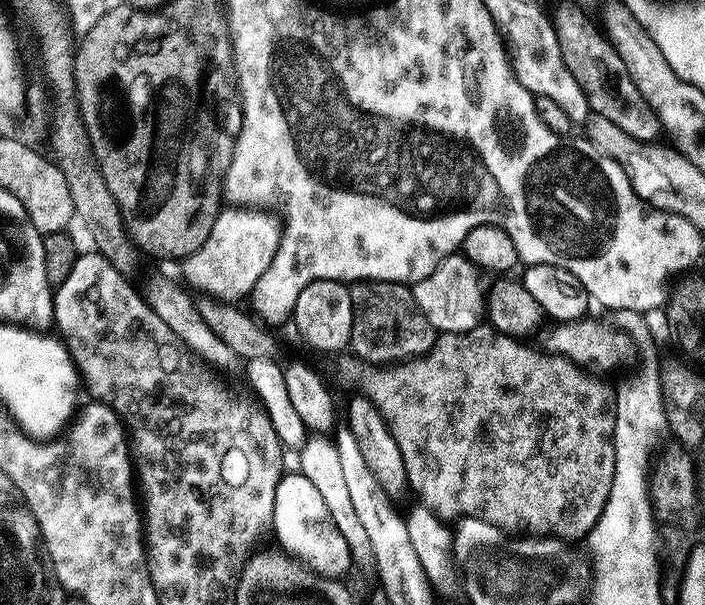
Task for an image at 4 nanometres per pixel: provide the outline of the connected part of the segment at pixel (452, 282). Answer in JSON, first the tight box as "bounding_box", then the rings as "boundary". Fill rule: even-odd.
{"bounding_box":[411,254,486,333],"boundary":[[[453,254],[446,257],[426,278],[417,280],[411,285],[416,305],[422,310],[422,314],[426,314],[430,326],[434,326],[437,333],[468,332],[481,323],[480,315],[482,318],[486,312],[486,296],[482,288],[480,292],[480,280],[476,275],[478,269],[475,264],[471,264],[462,254]]]}

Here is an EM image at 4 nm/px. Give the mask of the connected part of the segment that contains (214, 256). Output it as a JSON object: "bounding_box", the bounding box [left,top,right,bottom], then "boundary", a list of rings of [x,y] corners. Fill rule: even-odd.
{"bounding_box":[197,207,283,304],"boundary":[[[228,207],[223,209],[223,217],[215,220],[210,237],[197,252],[198,254],[208,253],[210,260],[216,262],[210,266],[208,264],[202,266],[202,260],[199,258],[198,268],[214,268],[216,274],[220,272],[220,278],[222,278],[220,286],[218,288],[204,286],[199,291],[205,295],[216,296],[219,300],[236,304],[240,302],[240,299],[247,299],[251,295],[258,278],[269,268],[280,245],[283,227],[279,217],[272,219],[254,216],[248,219],[246,215],[242,214],[241,207]]]}

